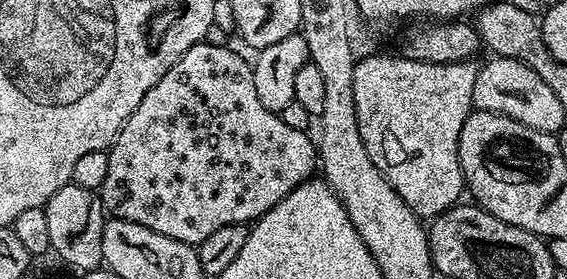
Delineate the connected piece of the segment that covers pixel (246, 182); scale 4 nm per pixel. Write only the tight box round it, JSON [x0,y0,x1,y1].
[99,43,319,247]

